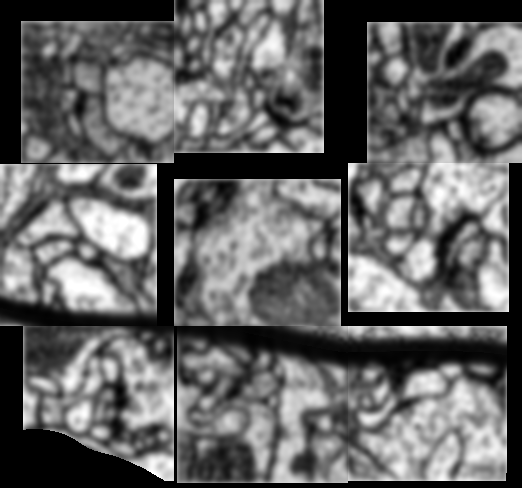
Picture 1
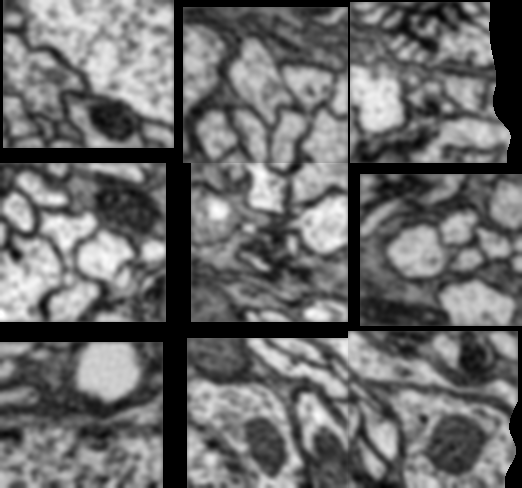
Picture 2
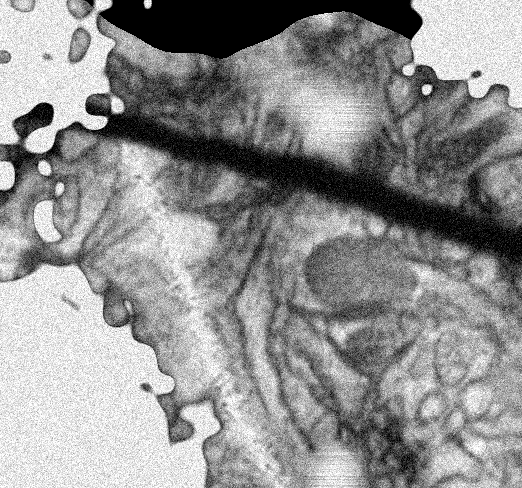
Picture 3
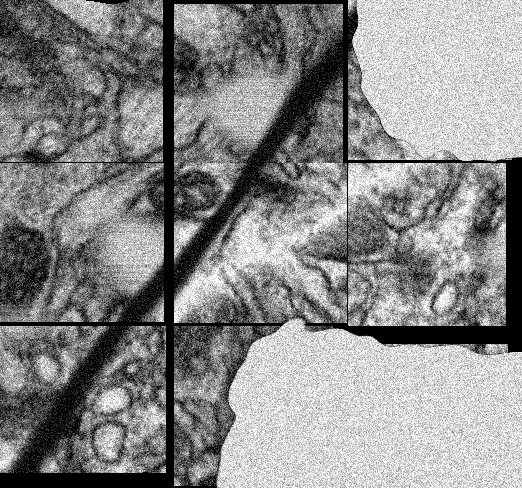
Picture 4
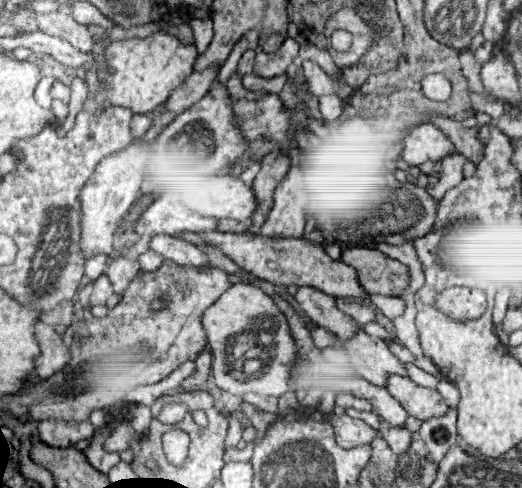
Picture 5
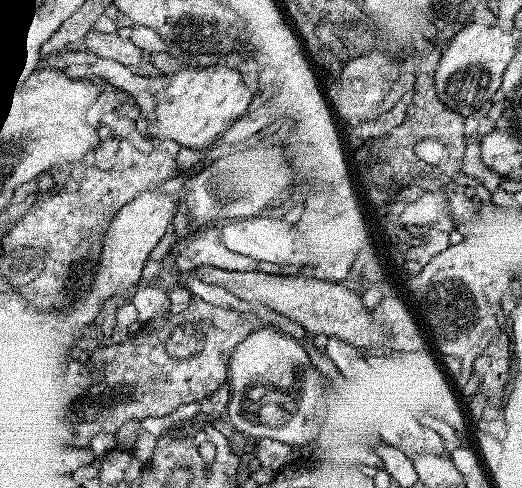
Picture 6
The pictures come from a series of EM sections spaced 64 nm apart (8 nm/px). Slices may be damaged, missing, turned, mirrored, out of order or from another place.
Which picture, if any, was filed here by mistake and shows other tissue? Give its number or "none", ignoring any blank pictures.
2

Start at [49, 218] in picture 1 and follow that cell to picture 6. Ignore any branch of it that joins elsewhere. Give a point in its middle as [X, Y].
[208, 250]

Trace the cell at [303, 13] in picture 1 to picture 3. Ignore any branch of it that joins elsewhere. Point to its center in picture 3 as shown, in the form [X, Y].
[365, 85]

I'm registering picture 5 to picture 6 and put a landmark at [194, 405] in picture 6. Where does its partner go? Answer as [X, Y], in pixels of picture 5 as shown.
[180, 370]

